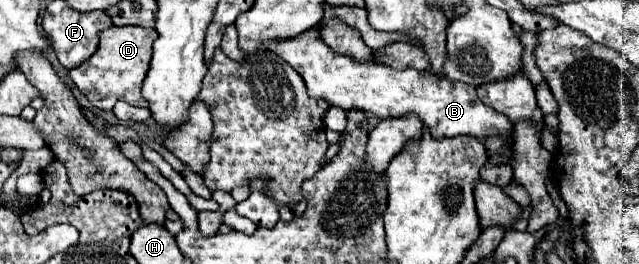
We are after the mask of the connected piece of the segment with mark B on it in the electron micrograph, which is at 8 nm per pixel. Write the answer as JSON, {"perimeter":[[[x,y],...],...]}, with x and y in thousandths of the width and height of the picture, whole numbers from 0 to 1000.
{"perimeter":[[[496,106],[449,152],[418,152],[415,182],[443,220],[471,280],[487,371],[505,371],[521,402],[534,402],[537,417],[559,409],[593,447],[653,432],[681,523],[718,508],[762,523],[790,508],[800,485],[793,439],[762,409],[750,379],[740,326],[703,303],[696,288],[681,288],[674,273],[656,273],[649,258],[618,265],[590,227],[590,197],[584,197],[577,235],[559,235],[546,212],[521,197],[496,129]]]}

